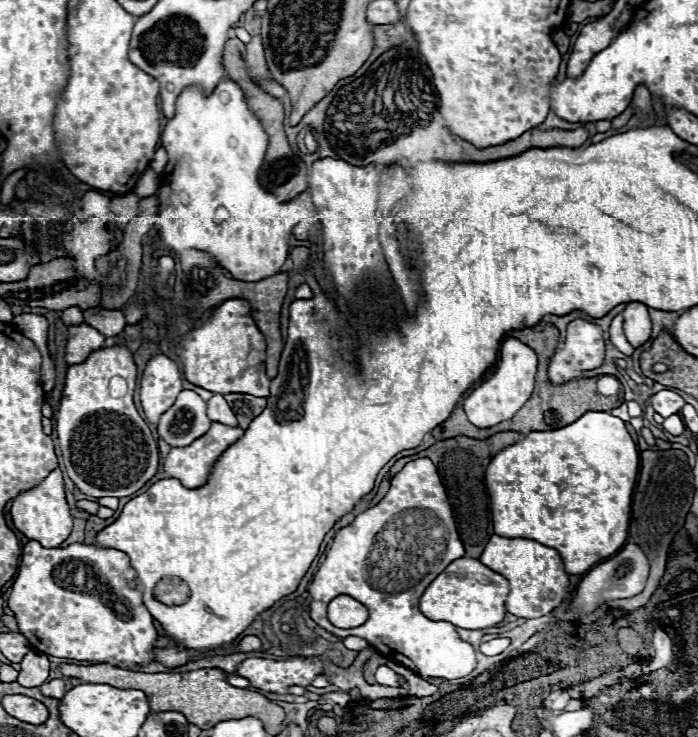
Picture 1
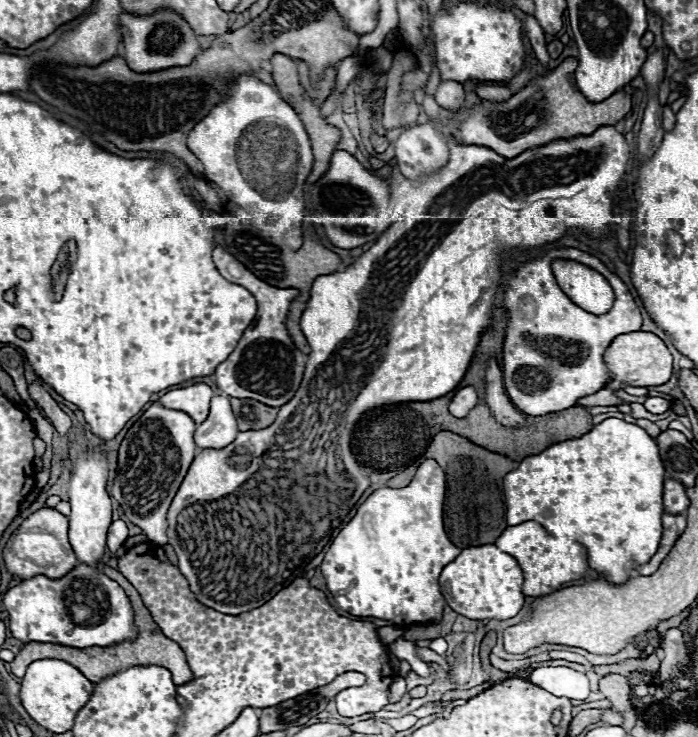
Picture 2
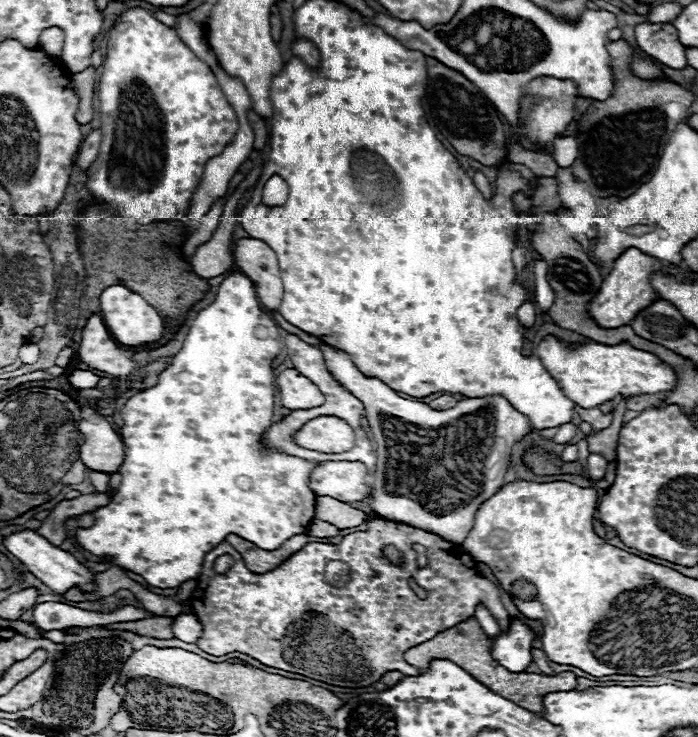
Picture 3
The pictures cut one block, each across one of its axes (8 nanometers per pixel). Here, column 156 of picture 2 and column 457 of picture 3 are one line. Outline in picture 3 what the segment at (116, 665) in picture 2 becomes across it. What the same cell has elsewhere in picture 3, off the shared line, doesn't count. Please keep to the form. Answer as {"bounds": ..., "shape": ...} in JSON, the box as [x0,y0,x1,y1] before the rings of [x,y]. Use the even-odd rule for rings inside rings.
{"bounds":[404,618,578,714],"shape":[[[470,618],[468,622],[462,622],[462,624],[446,630],[446,632],[436,634],[428,642],[422,642],[420,646],[410,648],[404,654],[404,658],[406,658],[408,664],[412,664],[412,666],[416,666],[420,670],[426,670],[430,666],[430,660],[448,658],[450,662],[456,662],[460,668],[464,668],[468,674],[472,674],[478,682],[482,682],[484,686],[488,686],[492,692],[500,694],[506,700],[512,700],[514,704],[530,710],[530,712],[536,712],[536,714],[544,712],[544,704],[542,704],[544,694],[550,694],[550,692],[556,692],[556,690],[574,690],[576,684],[578,684],[576,682],[576,674],[572,674],[572,672],[562,672],[562,674],[556,674],[556,676],[528,674],[528,672],[520,672],[520,674],[510,672],[504,666],[500,666],[492,658],[490,652],[492,652],[492,648],[490,648],[488,636],[482,632],[482,628],[478,626],[476,618]]]}

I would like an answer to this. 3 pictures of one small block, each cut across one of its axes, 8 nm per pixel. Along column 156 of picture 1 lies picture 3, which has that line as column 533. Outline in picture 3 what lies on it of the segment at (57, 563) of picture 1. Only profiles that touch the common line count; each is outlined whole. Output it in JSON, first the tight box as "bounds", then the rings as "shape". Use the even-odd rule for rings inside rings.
{"bounds":[492,618,536,672],"shape":[[[512,618],[508,632],[502,632],[492,640],[492,656],[510,672],[524,672],[532,662],[530,650],[534,638],[536,634],[526,624]]]}

